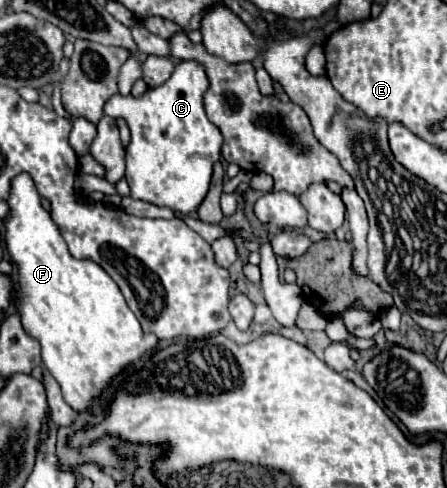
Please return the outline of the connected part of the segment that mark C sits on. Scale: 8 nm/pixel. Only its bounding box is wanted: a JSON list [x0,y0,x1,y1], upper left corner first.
[103,62,223,216]

